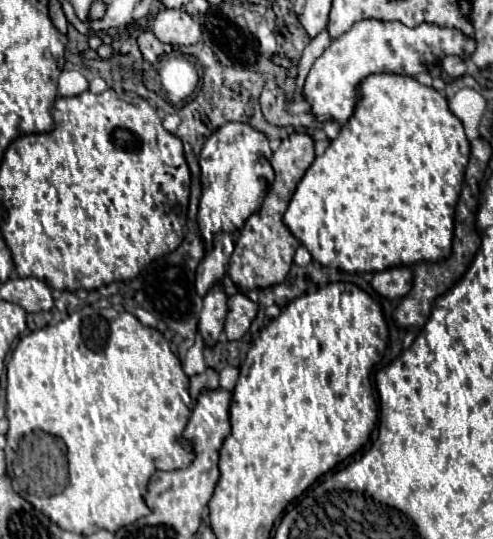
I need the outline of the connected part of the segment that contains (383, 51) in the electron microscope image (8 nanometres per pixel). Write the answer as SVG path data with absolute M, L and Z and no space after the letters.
M361 20L349 32L335 38L331 46L315 60L307 74L303 94L319 120L331 118L339 124L345 124L359 102L359 84L367 76L379 72L417 76L419 72L435 68L445 56L469 60L475 52L475 46L475 40L457 28L441 28L427 22L409 28L397 20Z

